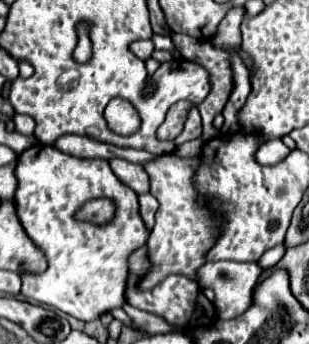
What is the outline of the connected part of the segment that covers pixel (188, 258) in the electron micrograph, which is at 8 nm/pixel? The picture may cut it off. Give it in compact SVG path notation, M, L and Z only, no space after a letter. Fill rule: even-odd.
M164 154L144 166L150 176L150 194L158 198L160 208L156 212L156 224L146 242L154 268L140 280L140 288L152 288L172 272L194 278L196 270L204 264L204 252L214 244L214 236L218 232L220 222L216 222L204 200L192 188L192 176L198 164L198 158L188 160L178 158L176 154Z

